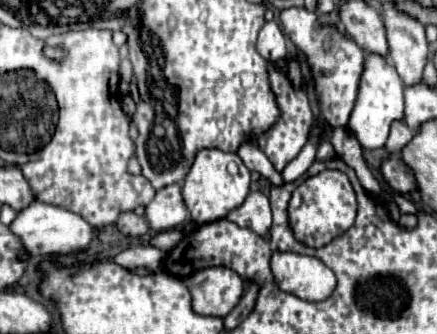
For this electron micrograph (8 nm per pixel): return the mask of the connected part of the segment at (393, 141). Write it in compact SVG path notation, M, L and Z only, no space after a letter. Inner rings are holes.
M393 122L385 148L389 154L397 154L403 150L403 146L407 146L407 142L411 142L411 138L413 138L413 132L407 128L405 122Z

